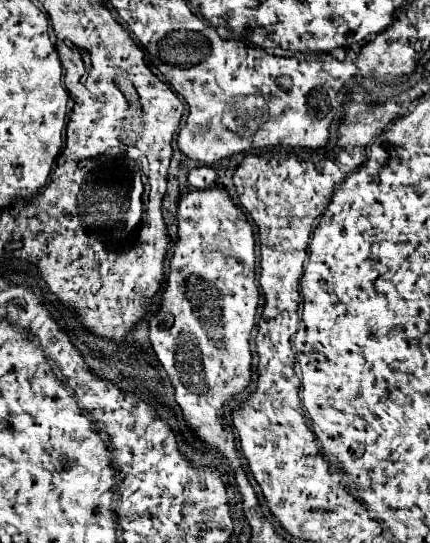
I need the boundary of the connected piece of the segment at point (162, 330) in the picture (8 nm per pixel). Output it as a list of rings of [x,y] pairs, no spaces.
[[[205,188],[193,190],[181,196],[177,206],[177,246],[175,254],[169,262],[167,288],[161,300],[161,308],[157,316],[149,320],[149,338],[153,350],[163,364],[165,372],[175,390],[175,402],[181,406],[187,424],[193,434],[217,450],[229,461],[237,488],[243,498],[243,511],[259,510],[259,499],[249,478],[243,472],[242,461],[236,448],[235,436],[231,424],[225,420],[225,406],[231,398],[237,398],[243,390],[249,388],[251,382],[251,346],[249,336],[255,326],[257,306],[259,306],[259,290],[255,284],[255,236],[253,228],[247,222],[245,214],[231,202],[225,190],[221,188]]]

